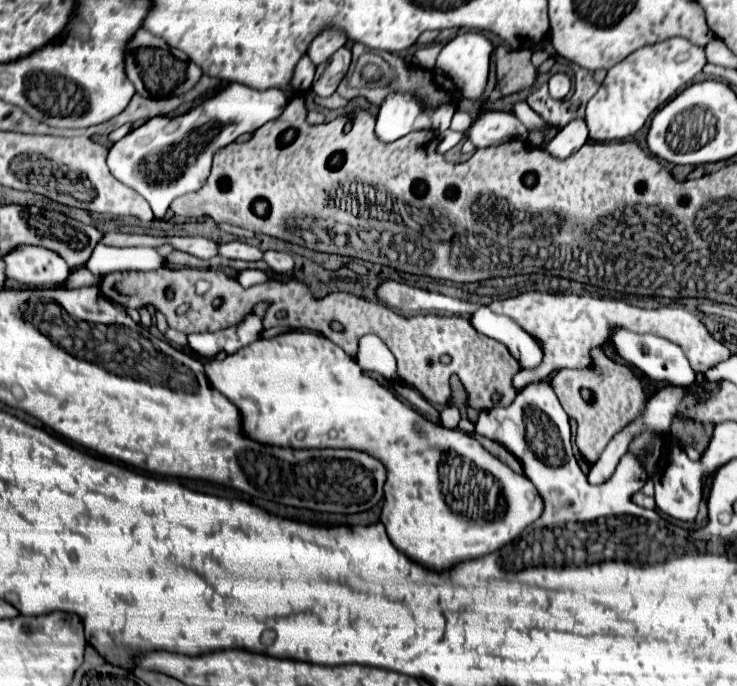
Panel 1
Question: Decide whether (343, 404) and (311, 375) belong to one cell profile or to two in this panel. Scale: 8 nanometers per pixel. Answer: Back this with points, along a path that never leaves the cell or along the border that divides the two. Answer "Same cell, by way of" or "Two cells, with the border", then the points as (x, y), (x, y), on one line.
Same cell, by way of (327, 391)

